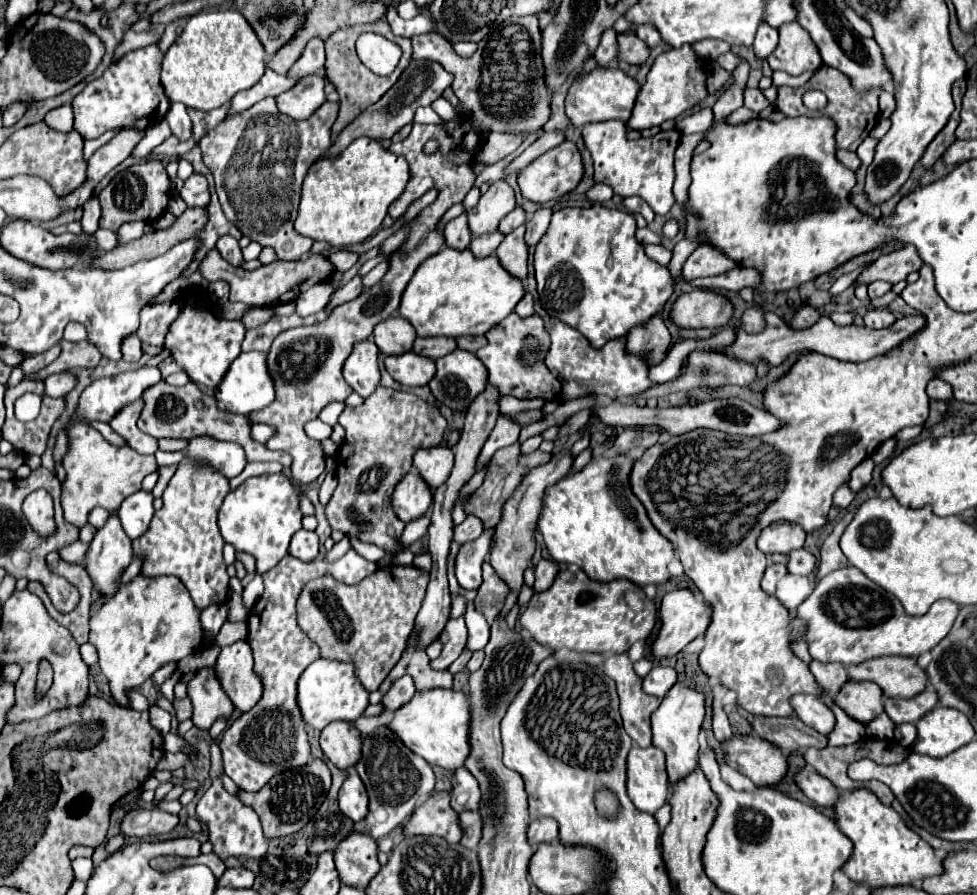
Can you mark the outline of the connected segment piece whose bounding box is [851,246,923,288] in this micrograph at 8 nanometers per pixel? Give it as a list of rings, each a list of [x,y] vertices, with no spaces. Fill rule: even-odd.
[[[903,246],[901,250],[895,250],[891,254],[881,256],[873,264],[869,264],[859,278],[851,284],[851,288],[859,288],[861,284],[871,284],[875,280],[885,280],[889,284],[897,284],[907,278],[907,274],[917,272],[923,266],[921,258],[917,256],[915,248]]]

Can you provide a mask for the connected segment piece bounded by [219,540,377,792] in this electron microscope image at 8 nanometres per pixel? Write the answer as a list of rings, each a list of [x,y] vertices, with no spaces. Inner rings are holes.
[[[319,540],[319,541],[320,541],[319,553],[312,562],[306,563],[293,556],[285,556],[285,558],[283,558],[283,560],[281,560],[281,564],[277,564],[277,566],[275,566],[275,568],[271,568],[271,570],[269,570],[269,572],[265,572],[265,574],[263,574],[263,582],[265,582],[265,592],[263,592],[263,596],[261,596],[261,600],[257,600],[257,604],[255,604],[255,606],[253,606],[253,610],[251,610],[251,614],[249,614],[249,620],[247,620],[247,628],[249,628],[249,634],[247,634],[247,642],[249,642],[249,646],[251,646],[251,650],[253,650],[253,658],[255,658],[255,668],[257,668],[257,674],[259,674],[259,676],[261,676],[261,678],[263,678],[263,696],[261,696],[261,700],[259,700],[259,702],[257,702],[257,704],[255,704],[255,706],[253,706],[253,708],[251,708],[251,710],[249,710],[249,712],[245,712],[245,714],[241,714],[241,716],[239,716],[239,718],[237,718],[237,720],[235,720],[235,722],[233,722],[233,724],[229,724],[229,726],[227,726],[227,730],[225,730],[225,732],[223,732],[223,738],[221,738],[221,744],[219,744],[219,748],[221,748],[221,756],[223,756],[223,770],[225,770],[225,774],[227,774],[227,776],[229,776],[229,778],[231,778],[231,780],[233,780],[233,782],[235,782],[235,784],[237,784],[237,786],[239,786],[239,788],[245,788],[245,790],[247,790],[247,792],[257,792],[257,790],[261,790],[261,788],[263,788],[263,786],[265,786],[265,780],[269,780],[269,778],[271,778],[271,776],[275,776],[275,774],[277,774],[277,772],[283,772],[283,770],[285,770],[285,768],[297,768],[297,766],[303,766],[303,764],[307,764],[307,762],[309,762],[309,758],[311,758],[311,752],[309,752],[309,742],[307,742],[307,734],[305,734],[305,726],[303,726],[303,724],[301,724],[301,714],[299,714],[299,712],[297,712],[297,704],[295,704],[295,686],[297,686],[297,678],[299,678],[299,676],[301,676],[301,672],[303,672],[303,670],[305,670],[305,668],[307,668],[307,666],[309,666],[309,664],[311,664],[311,662],[313,662],[313,660],[317,660],[317,658],[319,658],[319,648],[317,648],[317,644],[313,644],[313,642],[311,642],[311,640],[309,640],[309,636],[305,636],[305,632],[303,632],[303,630],[301,630],[301,628],[299,628],[299,626],[297,626],[297,620],[295,620],[295,600],[297,600],[297,596],[299,596],[299,592],[301,592],[301,588],[303,588],[303,586],[305,586],[305,582],[309,582],[310,580],[319,578],[319,577],[323,576],[323,574],[333,574],[333,576],[335,576],[335,578],[337,578],[337,580],[341,580],[341,582],[345,582],[345,584],[359,584],[359,582],[361,582],[361,580],[363,580],[363,578],[365,578],[365,576],[369,576],[369,574],[371,574],[371,572],[375,572],[375,570],[377,570],[377,564],[375,564],[375,562],[369,562],[369,560],[365,560],[365,558],[363,558],[363,556],[359,556],[359,554],[357,554],[357,552],[355,552],[355,550],[353,550],[353,548],[351,548],[351,550],[349,550],[349,552],[347,552],[347,554],[345,554],[345,556],[343,556],[343,558],[341,558],[341,560],[337,560],[337,562],[333,562],[333,563],[327,563],[324,560],[327,550],[324,547],[324,542],[323,542],[323,544],[321,544],[321,540]]]

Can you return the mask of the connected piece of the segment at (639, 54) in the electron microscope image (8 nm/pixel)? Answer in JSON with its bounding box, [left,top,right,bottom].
[617,32,649,64]

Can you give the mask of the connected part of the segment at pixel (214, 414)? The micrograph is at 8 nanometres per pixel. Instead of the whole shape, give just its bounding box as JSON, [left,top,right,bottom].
[137,380,291,468]

